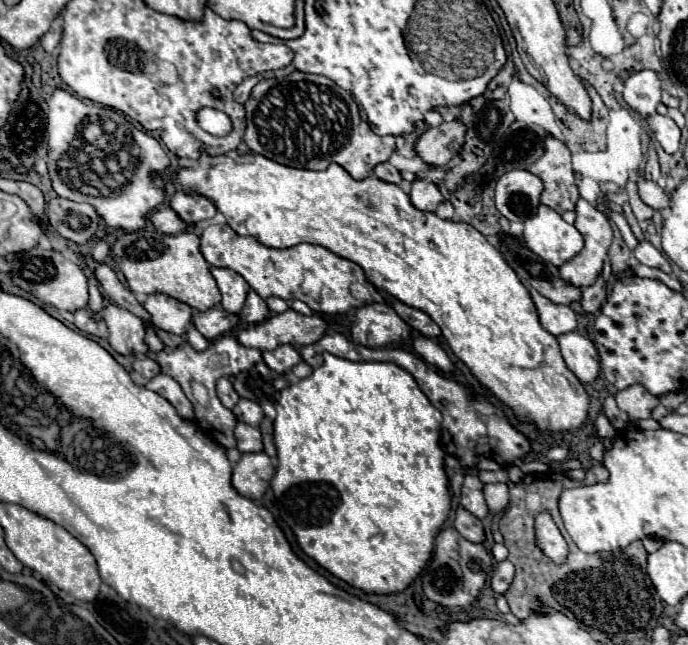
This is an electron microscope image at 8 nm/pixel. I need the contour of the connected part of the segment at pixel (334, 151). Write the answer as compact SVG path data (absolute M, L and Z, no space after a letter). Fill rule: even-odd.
M293 71L291 75L281 77L281 79L259 81L253 87L251 97L245 103L245 123L247 123L247 131L245 131L243 141L247 143L247 147L253 153L265 155L267 159L273 159L281 165L311 169L311 171L323 171L331 163L337 163L353 179L365 179L369 175L373 175L373 167L387 161L395 149L393 135L375 135L369 129L367 121L361 119L359 107L353 101L351 93L337 87L337 83L333 83L329 77L303 73L303 71L301 73Z

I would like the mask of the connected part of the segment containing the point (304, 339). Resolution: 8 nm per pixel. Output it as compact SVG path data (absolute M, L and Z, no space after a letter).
M287 309L285 313L267 317L263 323L243 327L237 333L237 341L243 347L253 347L259 351L275 349L277 345L303 347L321 339L321 335L325 335L327 329L329 323L323 317L305 317L295 313L293 309Z

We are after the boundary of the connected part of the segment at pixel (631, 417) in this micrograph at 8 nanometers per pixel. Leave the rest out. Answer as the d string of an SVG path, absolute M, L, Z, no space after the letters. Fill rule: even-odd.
M631 385L615 393L617 407L627 415L627 427L635 427L635 421L651 417L651 411L659 405L659 399L645 391L641 385Z

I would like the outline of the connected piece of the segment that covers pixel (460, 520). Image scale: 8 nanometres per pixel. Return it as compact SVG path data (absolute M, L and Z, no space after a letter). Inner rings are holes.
M463 507L457 509L455 529L461 533L463 539L469 539L471 543L483 543L485 541L485 531L483 531L481 521L477 517L469 515L469 511L465 511Z

